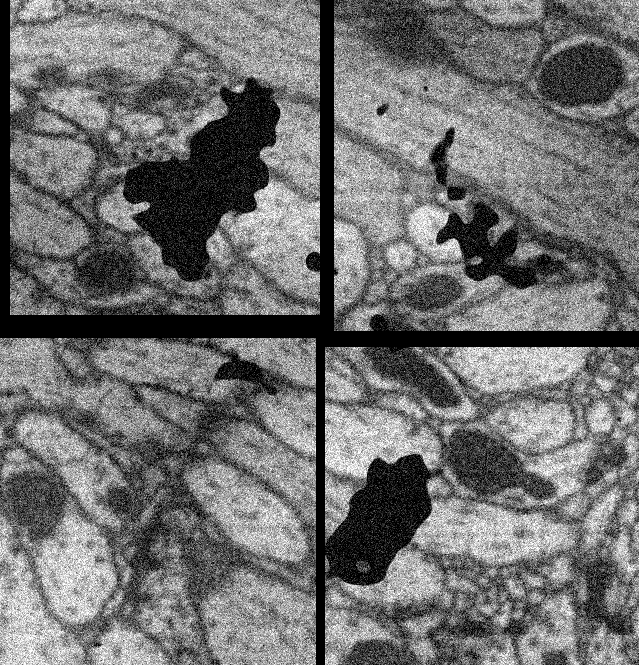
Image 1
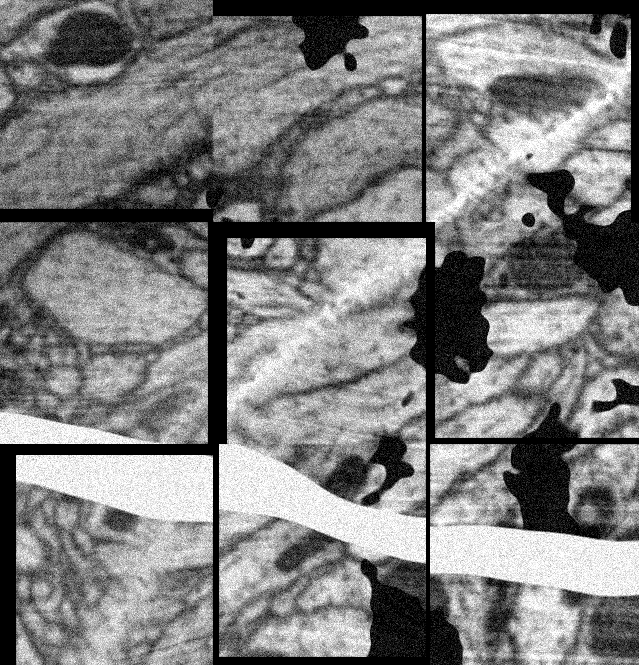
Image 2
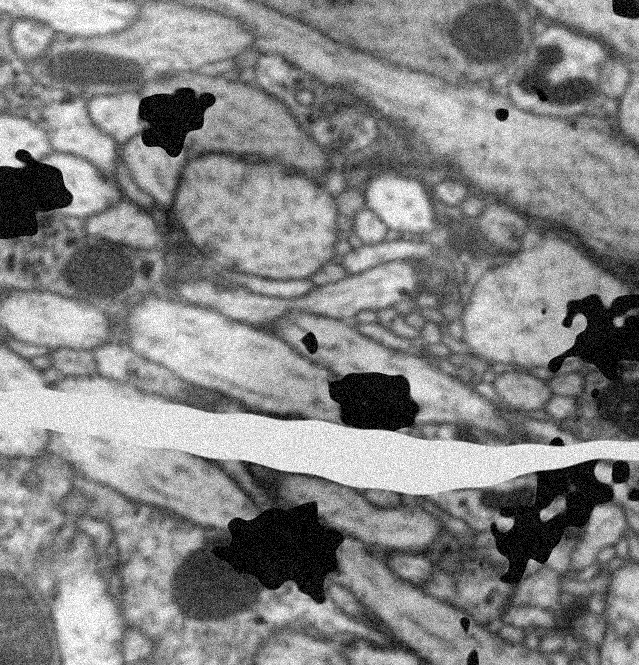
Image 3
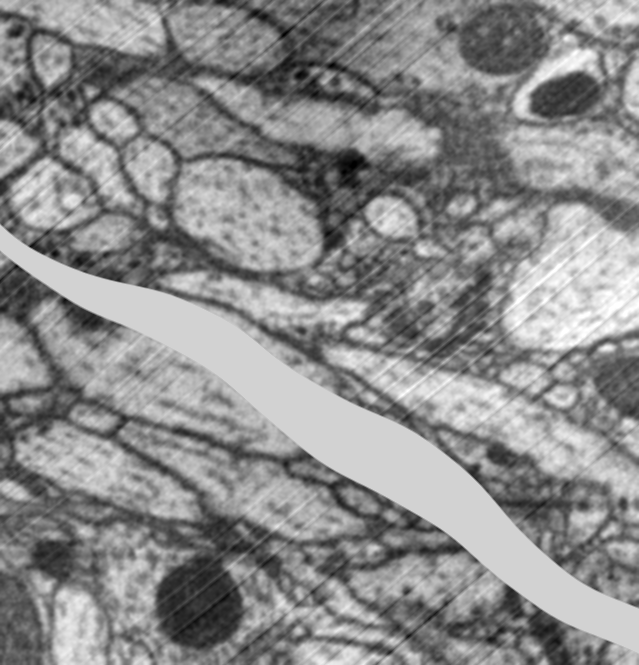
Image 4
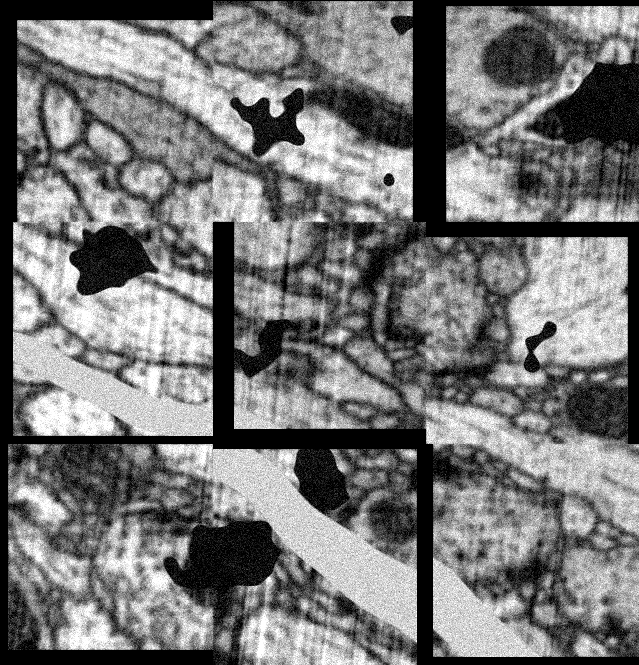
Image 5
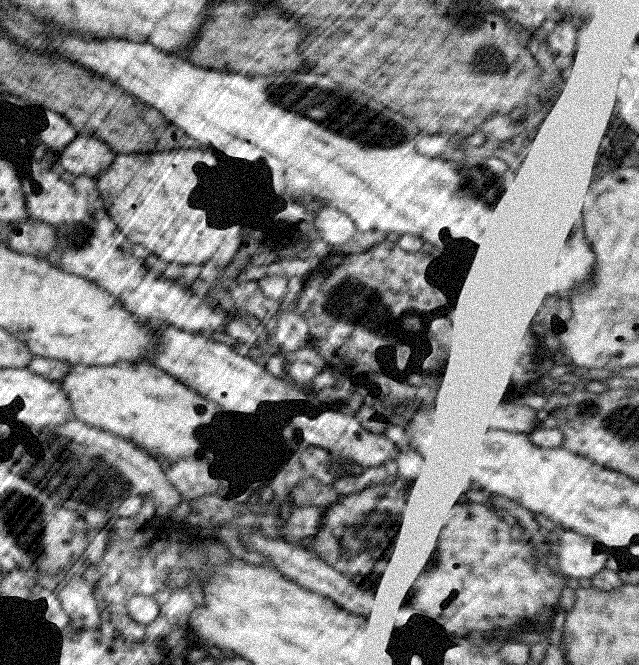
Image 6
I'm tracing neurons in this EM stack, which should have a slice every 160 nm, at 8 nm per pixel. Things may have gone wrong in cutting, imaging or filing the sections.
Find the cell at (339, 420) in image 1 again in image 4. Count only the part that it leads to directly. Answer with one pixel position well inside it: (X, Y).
(178, 385)

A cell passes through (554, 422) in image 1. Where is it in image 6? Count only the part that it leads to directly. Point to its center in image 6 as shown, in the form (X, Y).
(504, 416)

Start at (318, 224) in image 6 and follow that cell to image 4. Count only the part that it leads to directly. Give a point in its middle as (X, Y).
(391, 217)

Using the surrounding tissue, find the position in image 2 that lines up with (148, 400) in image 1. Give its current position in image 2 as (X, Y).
(491, 378)

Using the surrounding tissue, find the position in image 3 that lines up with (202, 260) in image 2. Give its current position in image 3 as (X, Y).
(441, 258)

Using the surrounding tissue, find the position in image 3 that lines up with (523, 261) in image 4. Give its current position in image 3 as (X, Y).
(509, 270)

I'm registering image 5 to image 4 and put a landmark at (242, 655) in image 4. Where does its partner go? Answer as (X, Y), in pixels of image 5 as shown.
(246, 639)

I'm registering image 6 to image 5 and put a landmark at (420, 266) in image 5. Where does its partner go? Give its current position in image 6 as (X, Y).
(365, 285)

